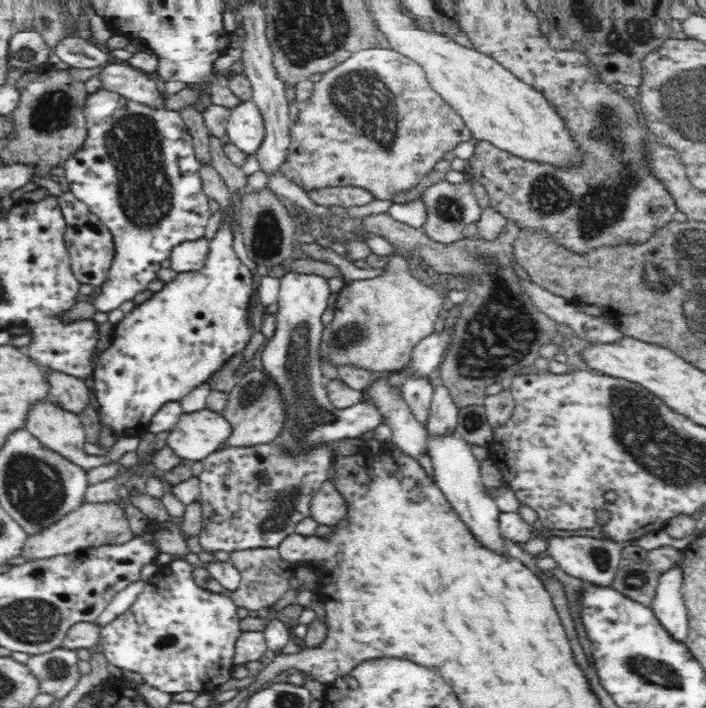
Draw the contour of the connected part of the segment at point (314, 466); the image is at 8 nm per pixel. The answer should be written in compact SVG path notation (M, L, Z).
M329 443L314 446L302 454L289 454L281 444L256 446L228 446L220 448L201 460L204 471L200 479L200 506L203 522L199 543L204 551L212 553L223 550L246 550L246 548L277 548L291 534L296 532L296 524L311 516L311 502L322 485L330 480L335 454Z

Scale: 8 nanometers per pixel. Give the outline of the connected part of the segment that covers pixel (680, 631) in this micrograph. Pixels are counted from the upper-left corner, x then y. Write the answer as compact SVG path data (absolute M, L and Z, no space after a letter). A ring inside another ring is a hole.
M680 567L661 573L650 607L666 631L674 639L685 642L689 624L687 608L682 598L682 584L683 572Z

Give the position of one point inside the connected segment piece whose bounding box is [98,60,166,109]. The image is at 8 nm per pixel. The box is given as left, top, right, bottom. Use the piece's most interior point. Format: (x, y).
(133, 84)

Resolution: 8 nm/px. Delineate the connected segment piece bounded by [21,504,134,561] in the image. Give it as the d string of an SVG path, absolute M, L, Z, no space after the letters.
M82 504L80 508L72 510L48 528L29 535L21 550L21 555L29 561L52 558L53 555L70 554L81 549L122 544L133 537L128 520L124 516L124 510L118 508L116 504Z

